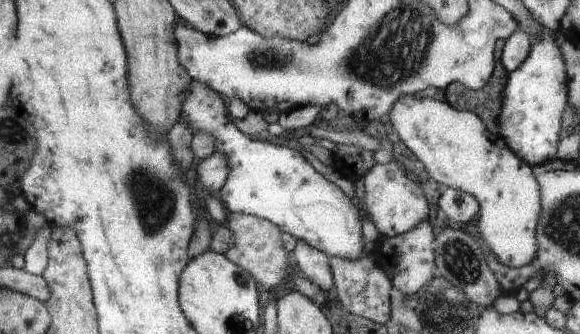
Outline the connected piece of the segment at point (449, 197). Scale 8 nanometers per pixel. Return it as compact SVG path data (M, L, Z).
M448 188L438 199L439 207L456 223L468 223L478 217L479 203L464 190Z

